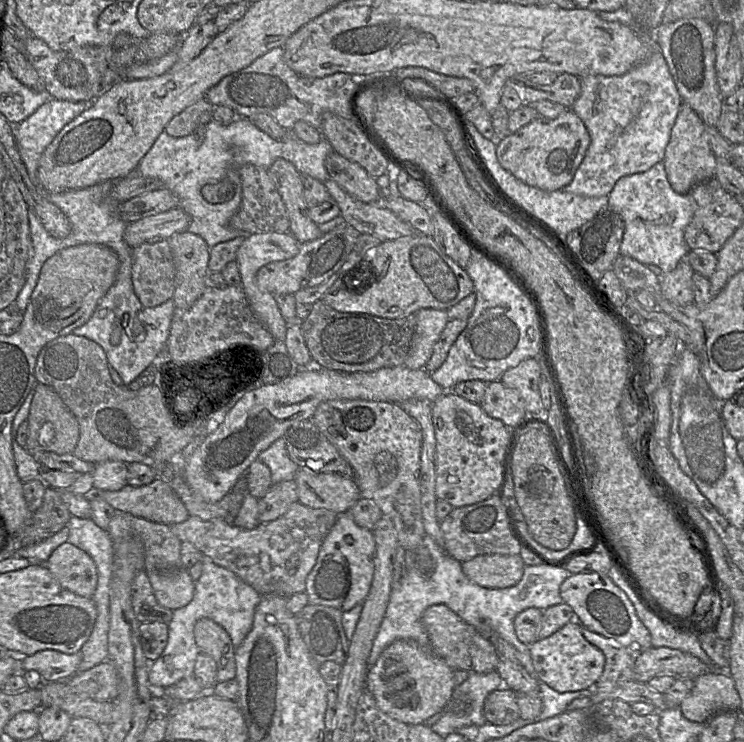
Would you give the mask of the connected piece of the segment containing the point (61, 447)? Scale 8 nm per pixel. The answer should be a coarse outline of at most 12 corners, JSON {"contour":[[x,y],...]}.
{"contour":[[36,385],[30,454],[73,453],[79,423],[53,388]]}

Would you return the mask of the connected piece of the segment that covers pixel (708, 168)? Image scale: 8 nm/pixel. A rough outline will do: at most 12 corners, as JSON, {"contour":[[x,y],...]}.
{"contour":[[683,102],[664,165],[673,190],[715,177],[705,123]]}

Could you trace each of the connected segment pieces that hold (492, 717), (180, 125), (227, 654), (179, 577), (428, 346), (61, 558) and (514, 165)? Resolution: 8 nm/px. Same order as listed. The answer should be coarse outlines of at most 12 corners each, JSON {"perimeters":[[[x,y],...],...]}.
{"perimeters":[[[506,686],[484,701],[487,723],[519,718],[516,693]],[[205,99],[174,116],[164,132],[185,137],[212,120],[215,106]],[[209,618],[194,626],[199,652],[217,664],[217,683],[236,678],[235,647]],[[187,569],[149,571],[156,599],[174,611],[192,601]],[[422,308],[404,365],[424,368],[449,321],[446,310]],[[66,542],[45,565],[65,588],[93,597],[98,571]],[[567,109],[496,140],[504,169],[556,191],[590,141]]]}

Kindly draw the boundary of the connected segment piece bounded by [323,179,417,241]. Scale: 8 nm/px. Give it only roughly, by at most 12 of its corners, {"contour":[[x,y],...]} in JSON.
{"contour":[[323,183],[345,223],[387,241],[417,233],[381,203]]}

